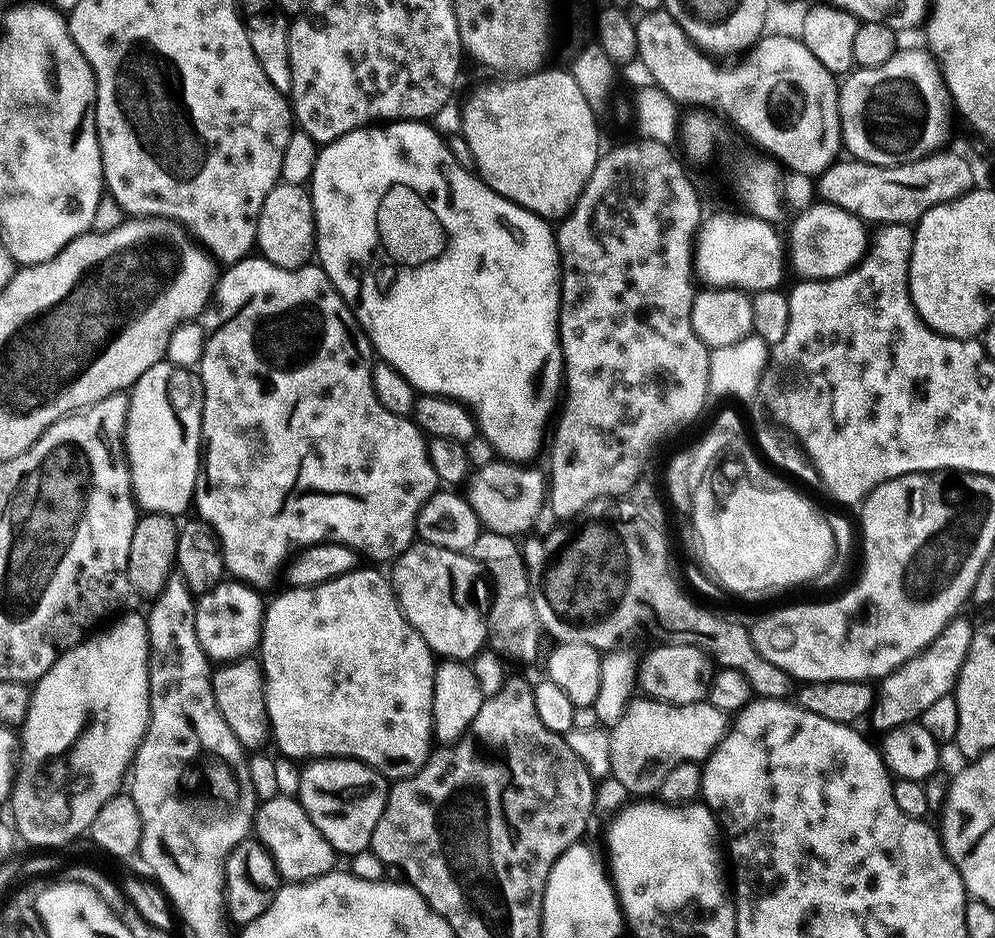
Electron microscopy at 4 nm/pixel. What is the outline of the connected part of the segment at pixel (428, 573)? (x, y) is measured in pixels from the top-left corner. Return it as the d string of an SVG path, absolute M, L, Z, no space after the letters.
M414 542L402 555L396 557L391 568L392 589L396 592L396 601L400 603L404 617L408 619L410 626L414 626L414 630L418 630L418 634L422 634L422 638L432 647L437 657L468 662L485 651L490 633L482 605L489 595L490 584L484 569L471 554L446 550L442 546L433 544Z

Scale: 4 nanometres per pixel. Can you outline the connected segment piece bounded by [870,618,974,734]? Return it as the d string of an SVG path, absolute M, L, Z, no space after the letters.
M964 619L950 621L942 630L942 634L934 638L934 642L927 644L917 656L910 658L901 668L879 681L870 713L872 728L877 734L919 721L920 715L934 701L953 695L956 679L962 670L962 662L966 662L966 650L970 650L970 638L974 627L973 621Z

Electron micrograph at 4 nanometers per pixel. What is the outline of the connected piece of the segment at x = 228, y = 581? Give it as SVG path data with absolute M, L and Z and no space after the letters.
M225 578L208 592L199 593L194 626L198 630L198 642L209 661L243 660L257 651L266 607L259 595L261 593L253 585L235 578Z

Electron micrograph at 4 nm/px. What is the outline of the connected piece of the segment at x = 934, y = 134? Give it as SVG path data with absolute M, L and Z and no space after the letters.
M912 48L909 52L897 50L890 58L890 62L882 62L882 66L873 68L856 68L851 74L843 77L839 85L840 90L840 134L843 147L847 155L853 160L861 160L864 164L881 164L890 167L891 164L908 164L912 160L921 160L924 156L931 156L941 147L940 144L948 136L948 108L950 112L950 97L944 86L944 77L940 74L940 65L936 63L931 52Z

